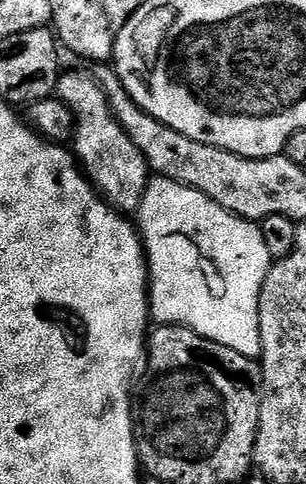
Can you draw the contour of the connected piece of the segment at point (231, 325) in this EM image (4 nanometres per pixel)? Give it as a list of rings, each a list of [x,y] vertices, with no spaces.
[[[154,176],[142,199],[142,207],[136,213],[136,227],[144,241],[146,258],[148,261],[148,287],[150,289],[150,314],[159,325],[178,324],[181,328],[190,328],[196,334],[208,338],[212,342],[220,342],[220,346],[228,346],[236,350],[236,354],[244,354],[251,358],[261,357],[262,354],[262,326],[260,316],[260,296],[262,287],[270,273],[272,257],[268,246],[264,242],[261,227],[253,220],[245,220],[212,202],[208,194],[196,190],[192,186],[184,186],[175,180],[163,176]]]

